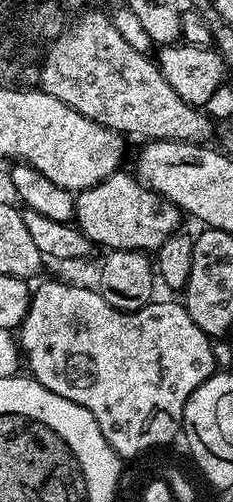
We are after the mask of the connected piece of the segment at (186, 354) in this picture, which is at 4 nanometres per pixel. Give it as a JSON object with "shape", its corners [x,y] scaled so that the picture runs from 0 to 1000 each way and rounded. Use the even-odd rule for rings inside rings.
{"shape":[[[176,562],[150,570],[124,596],[116,629],[90,639],[82,651],[82,697],[99,707],[103,727],[107,721],[124,727],[120,743],[167,765],[185,765],[185,773],[236,781],[236,789],[270,789],[288,797],[373,813],[373,821],[391,821],[391,829],[408,829],[408,837],[425,845],[425,861],[442,861],[459,884],[476,884],[502,910],[524,916],[571,912],[584,904],[614,902],[618,896],[657,896],[670,888],[708,888],[755,865],[764,871],[781,863],[794,807],[820,781],[837,781],[837,773],[854,773],[854,765],[884,761],[923,741],[914,689],[918,683],[863,659],[854,645],[837,645],[837,637],[820,637],[820,629],[773,600],[687,602],[687,598],[661,598],[579,622],[528,622],[476,614],[476,606],[459,606],[459,598],[442,598],[442,590],[412,576],[378,578],[365,570],[309,570],[296,562]]]}

